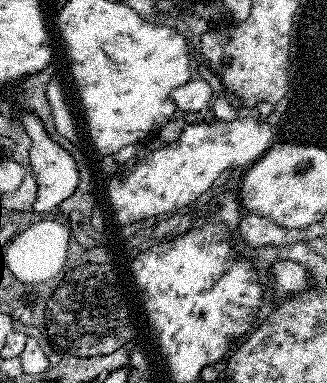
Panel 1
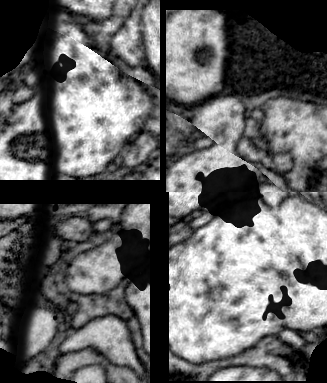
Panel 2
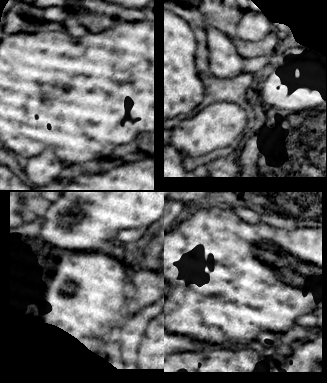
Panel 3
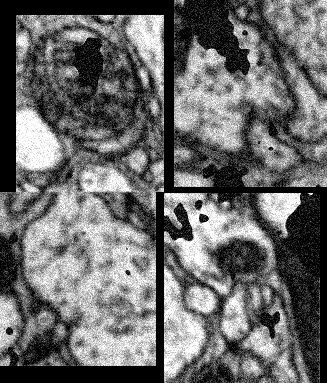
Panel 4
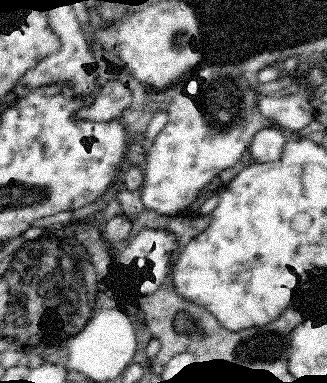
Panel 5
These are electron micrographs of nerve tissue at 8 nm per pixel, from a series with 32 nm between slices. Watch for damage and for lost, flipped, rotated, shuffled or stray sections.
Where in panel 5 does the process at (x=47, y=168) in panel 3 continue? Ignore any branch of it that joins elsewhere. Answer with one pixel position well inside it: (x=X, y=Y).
(x=267, y=145)

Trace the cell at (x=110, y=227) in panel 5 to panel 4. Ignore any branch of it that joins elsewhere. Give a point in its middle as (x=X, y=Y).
(x=137, y=160)

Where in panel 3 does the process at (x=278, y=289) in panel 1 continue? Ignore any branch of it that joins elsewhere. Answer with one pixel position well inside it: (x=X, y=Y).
(x=163, y=339)

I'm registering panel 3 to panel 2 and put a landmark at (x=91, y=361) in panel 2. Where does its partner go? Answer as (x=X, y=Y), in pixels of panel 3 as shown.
(x=246, y=42)

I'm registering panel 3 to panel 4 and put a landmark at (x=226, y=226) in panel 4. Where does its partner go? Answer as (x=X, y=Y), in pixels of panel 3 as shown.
(x=107, y=223)

